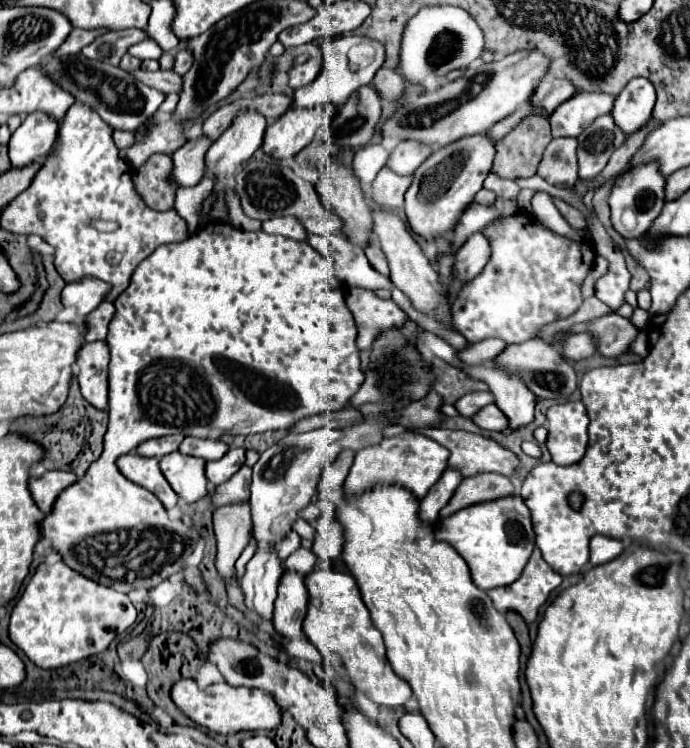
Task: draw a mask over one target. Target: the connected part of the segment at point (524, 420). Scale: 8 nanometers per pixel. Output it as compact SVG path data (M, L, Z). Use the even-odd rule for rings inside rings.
M470 366L464 370L472 378L482 380L490 386L496 398L496 406L508 418L510 430L524 428L534 420L536 396L526 388L526 384L518 376L508 374L502 368L492 368L492 366Z

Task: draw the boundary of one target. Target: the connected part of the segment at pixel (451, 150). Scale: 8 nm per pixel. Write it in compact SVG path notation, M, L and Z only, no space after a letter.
M482 132L478 136L464 136L454 144L438 148L414 174L414 180L406 192L406 218L414 232L424 238L434 238L446 234L454 228L464 208L474 200L476 192L482 188L484 178L492 170L492 160L496 156L496 140Z

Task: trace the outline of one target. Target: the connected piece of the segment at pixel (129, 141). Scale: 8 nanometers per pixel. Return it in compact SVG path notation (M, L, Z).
M116 130L116 132L114 132L114 142L116 142L118 148L130 148L130 146L136 142L136 138L134 138L134 134L130 134L130 132Z

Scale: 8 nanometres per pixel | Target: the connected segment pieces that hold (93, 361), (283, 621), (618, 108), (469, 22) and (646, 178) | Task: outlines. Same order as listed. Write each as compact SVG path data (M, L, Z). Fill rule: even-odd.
M106 342L84 344L78 354L78 384L86 402L98 410L108 408L108 362Z
M286 572L278 586L278 598L274 608L274 628L284 638L302 638L302 622L306 616L308 592L304 576Z
M634 78L624 86L620 96L616 96L612 116L618 128L622 128L626 134L632 134L650 120L654 104L656 90L650 80Z
M424 6L404 28L398 70L406 82L426 86L432 74L444 80L450 70L468 68L472 60L482 58L482 52L484 32L466 10L458 6Z
M646 162L646 164L636 164L634 168L630 168L630 172L624 172L624 176L618 176L612 184L612 192L610 192L610 208L612 208L612 224L616 228L616 232L620 232L624 238L640 238L648 232L650 224L660 216L662 206L664 206L664 186L666 186L666 176L662 176L662 172L658 172L658 164L654 162ZM626 208L632 208L636 212L636 230L628 232L624 230L620 216Z

